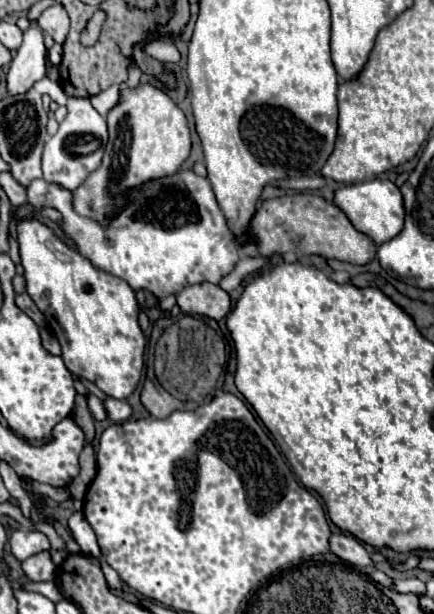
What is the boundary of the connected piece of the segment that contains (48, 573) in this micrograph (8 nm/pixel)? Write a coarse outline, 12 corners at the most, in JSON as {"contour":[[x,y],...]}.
{"contour":[[49,553],[23,561],[29,581],[53,581],[55,563]]}

